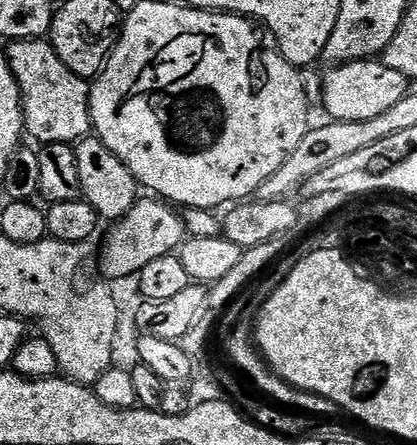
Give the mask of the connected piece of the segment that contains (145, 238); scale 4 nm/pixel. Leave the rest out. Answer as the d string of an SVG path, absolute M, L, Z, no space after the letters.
M137 199L123 220L117 220L109 227L112 229L109 230L108 237L104 240L104 249L100 252L100 264L109 276L109 281L135 277L143 268L150 266L154 258L173 255L186 239L184 220L179 216L181 213L163 199L148 199L152 200Z

